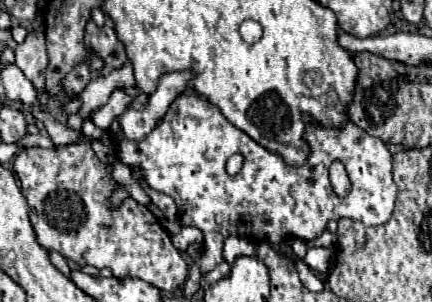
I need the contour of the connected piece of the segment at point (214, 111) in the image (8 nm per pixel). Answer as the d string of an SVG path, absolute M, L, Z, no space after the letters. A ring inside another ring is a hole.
M179 95L171 109L165 113L165 117L157 123L157 127L143 139L143 141L127 141L119 135L119 125L113 121L111 131L117 133L117 155L121 161L129 167L137 165L141 167L141 175L147 179L147 183L165 195L169 195L179 211L179 223L181 225L195 225L203 231L203 247L199 255L199 269L201 273L213 271L219 263L223 263L223 241L229 235L251 239L251 241L269 241L269 243L281 243L287 239L303 239L313 241L321 237L327 223L331 219L339 221L341 217L361 221L363 225L381 225L387 223L393 215L393 203L397 195L397 187L391 179L391 153L387 151L385 143L381 139L375 139L367 135L361 127L355 123L347 123L341 129L327 129L327 127L313 127L307 125L305 141L311 145L311 155L303 167L289 167L283 163L283 159L275 153L269 153L265 147L255 143L247 133L237 129L233 123L229 123L219 107L209 103L205 97L191 95ZM241 153L245 157L243 171L237 175L227 175L225 161L233 155ZM333 161L341 161L349 173L351 179L351 191L347 197L335 195L331 183L329 183L329 167Z

